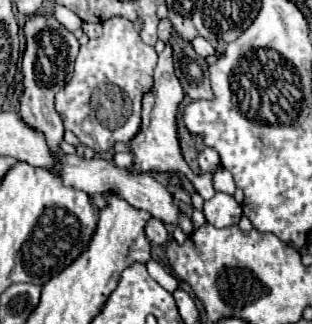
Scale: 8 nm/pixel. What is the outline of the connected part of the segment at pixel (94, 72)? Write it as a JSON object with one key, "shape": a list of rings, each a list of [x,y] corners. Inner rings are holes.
{"shape":[[[110,17],[102,23],[104,33],[80,47],[76,71],[68,85],[56,93],[56,111],[66,129],[70,129],[82,145],[94,153],[110,153],[116,143],[134,139],[142,125],[142,97],[152,89],[152,73],[156,67],[154,47],[142,43],[132,21]]]}

